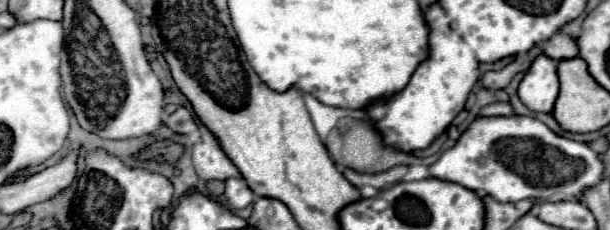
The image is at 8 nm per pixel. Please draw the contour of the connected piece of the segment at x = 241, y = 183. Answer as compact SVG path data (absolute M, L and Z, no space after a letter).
M240 177L226 181L224 197L226 197L230 209L244 209L246 205L250 205L254 201L254 193L246 185L246 181L240 179Z

